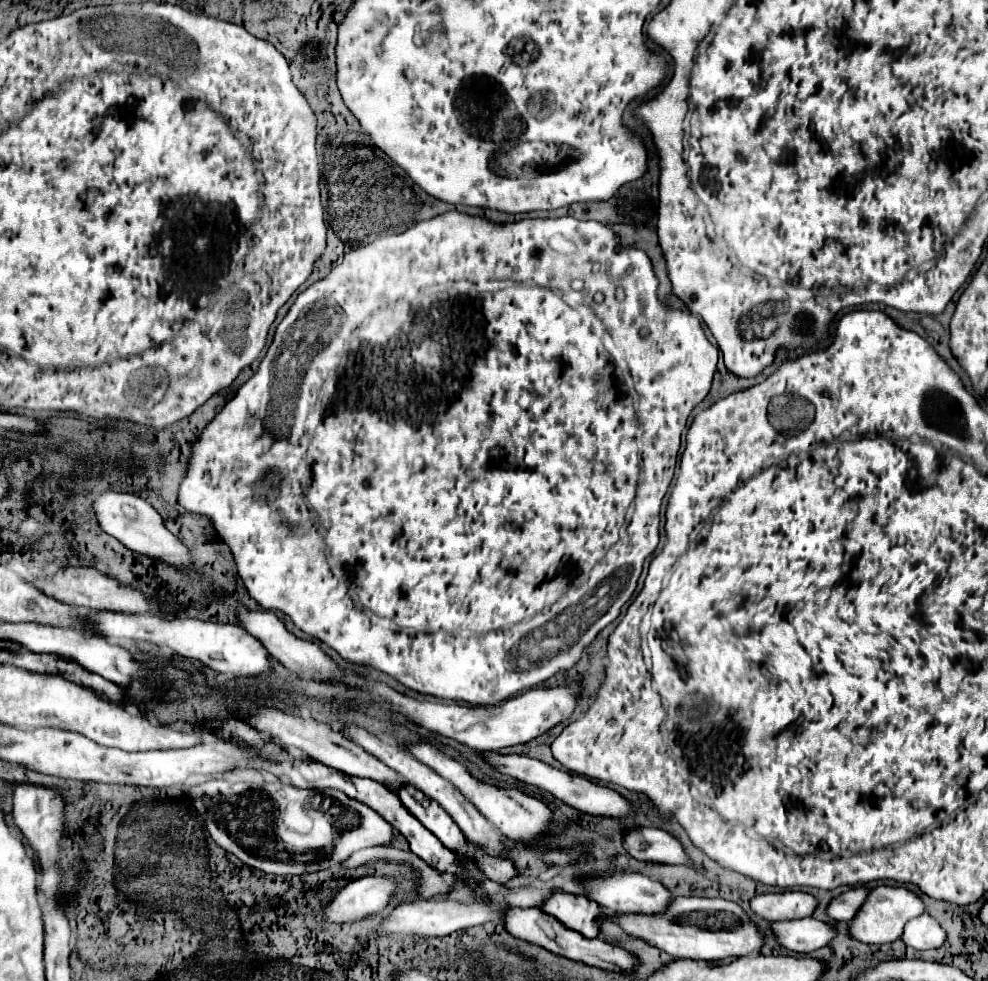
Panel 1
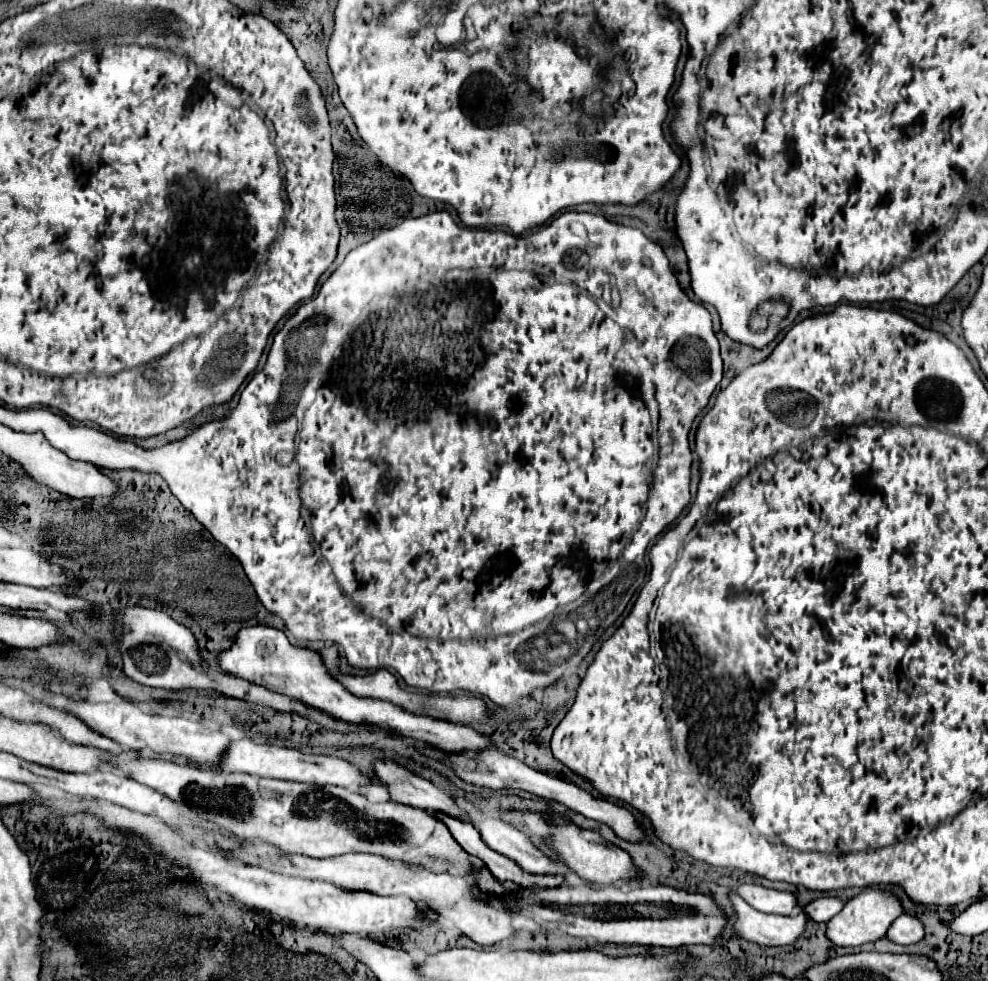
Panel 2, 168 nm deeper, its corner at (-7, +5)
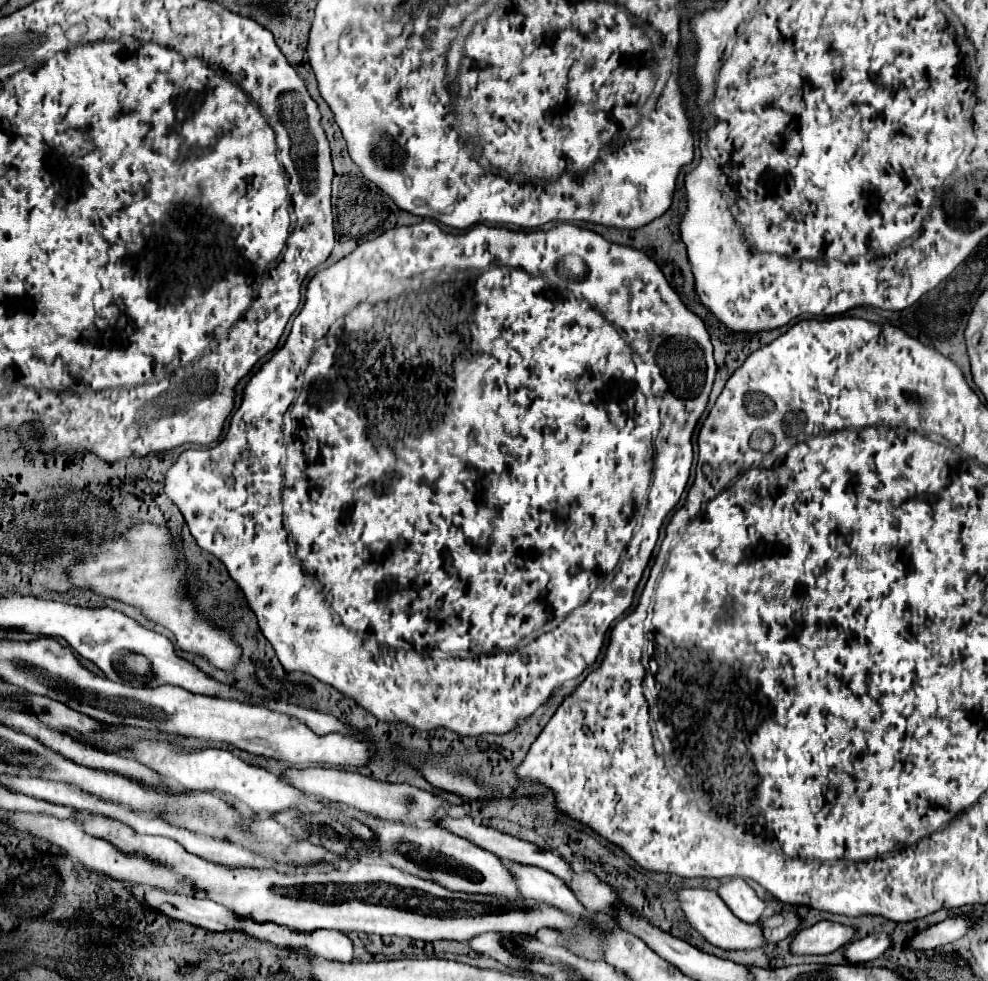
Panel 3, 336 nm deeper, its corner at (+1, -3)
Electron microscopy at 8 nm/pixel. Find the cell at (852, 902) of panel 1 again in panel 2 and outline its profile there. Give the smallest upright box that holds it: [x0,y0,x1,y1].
[803,896,845,922]

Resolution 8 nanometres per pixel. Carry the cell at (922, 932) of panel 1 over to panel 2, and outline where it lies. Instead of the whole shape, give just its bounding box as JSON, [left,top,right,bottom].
[887,914,925,944]

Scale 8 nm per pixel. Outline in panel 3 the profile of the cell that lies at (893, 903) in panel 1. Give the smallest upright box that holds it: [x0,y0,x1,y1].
[789,920,855,954]

